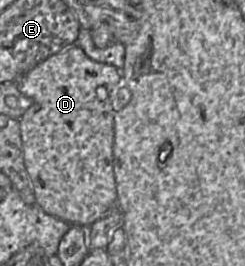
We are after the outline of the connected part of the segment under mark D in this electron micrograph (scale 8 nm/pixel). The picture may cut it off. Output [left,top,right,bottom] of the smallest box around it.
[16,44,124,228]

